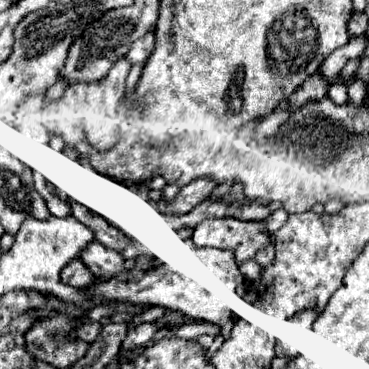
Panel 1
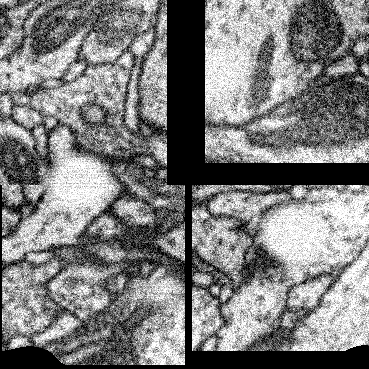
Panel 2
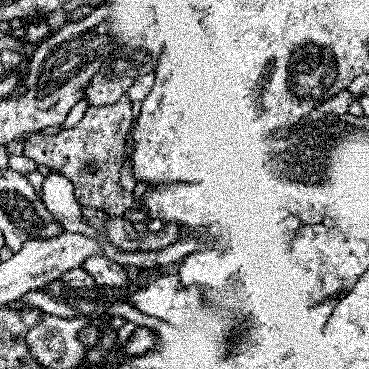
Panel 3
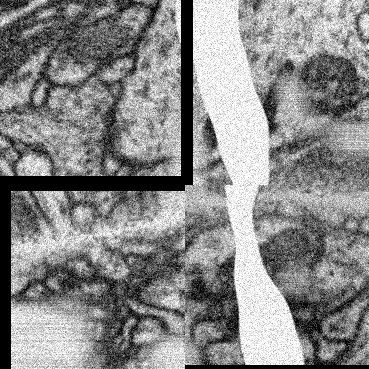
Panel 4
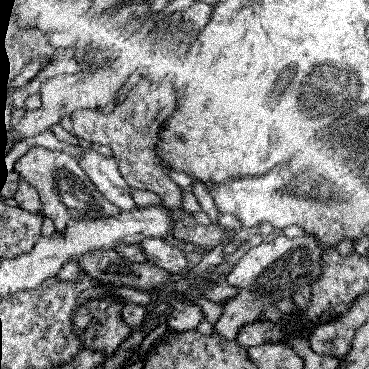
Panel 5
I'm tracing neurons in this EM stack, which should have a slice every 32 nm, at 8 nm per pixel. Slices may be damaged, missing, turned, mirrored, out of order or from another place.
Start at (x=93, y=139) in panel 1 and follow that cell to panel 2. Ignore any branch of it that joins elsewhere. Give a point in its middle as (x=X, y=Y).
(x=94, y=114)

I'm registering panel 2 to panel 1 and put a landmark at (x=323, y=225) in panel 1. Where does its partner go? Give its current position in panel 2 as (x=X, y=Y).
(x=345, y=200)

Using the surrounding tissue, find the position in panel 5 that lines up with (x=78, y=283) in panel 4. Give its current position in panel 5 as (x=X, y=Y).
(x=124, y=267)

